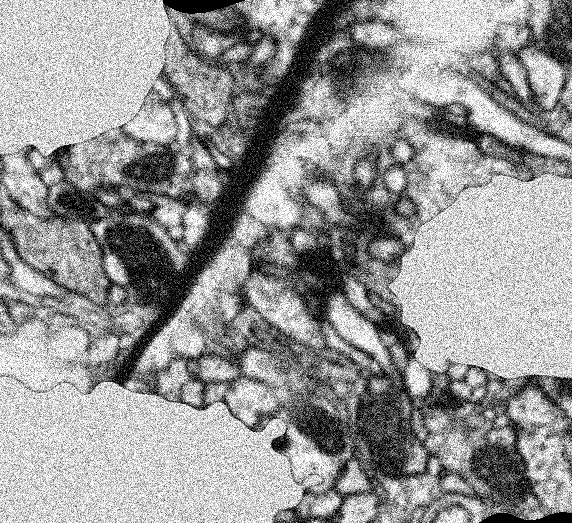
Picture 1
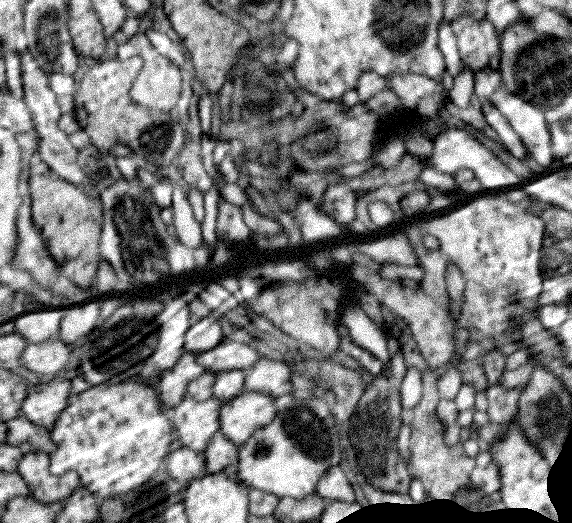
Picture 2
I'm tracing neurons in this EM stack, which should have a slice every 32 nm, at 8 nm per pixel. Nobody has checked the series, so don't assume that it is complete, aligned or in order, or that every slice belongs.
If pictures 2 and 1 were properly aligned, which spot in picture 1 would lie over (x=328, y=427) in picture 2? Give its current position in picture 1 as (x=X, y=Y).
(x=339, y=422)

